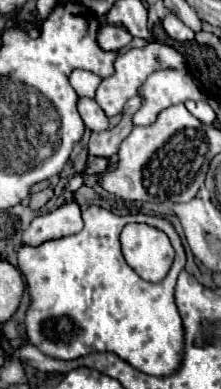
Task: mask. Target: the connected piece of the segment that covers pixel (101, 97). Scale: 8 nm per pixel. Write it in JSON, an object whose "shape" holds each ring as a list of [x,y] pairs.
{"shape":[[[156,40],[156,42],[148,42],[144,48],[130,48],[128,52],[120,54],[114,62],[114,68],[116,68],[116,72],[110,78],[104,78],[96,90],[96,102],[100,104],[100,108],[108,116],[120,114],[126,100],[132,98],[134,94],[138,94],[138,90],[144,86],[146,78],[154,70],[182,70],[184,68],[184,56],[178,50],[174,50],[172,46]]]}

